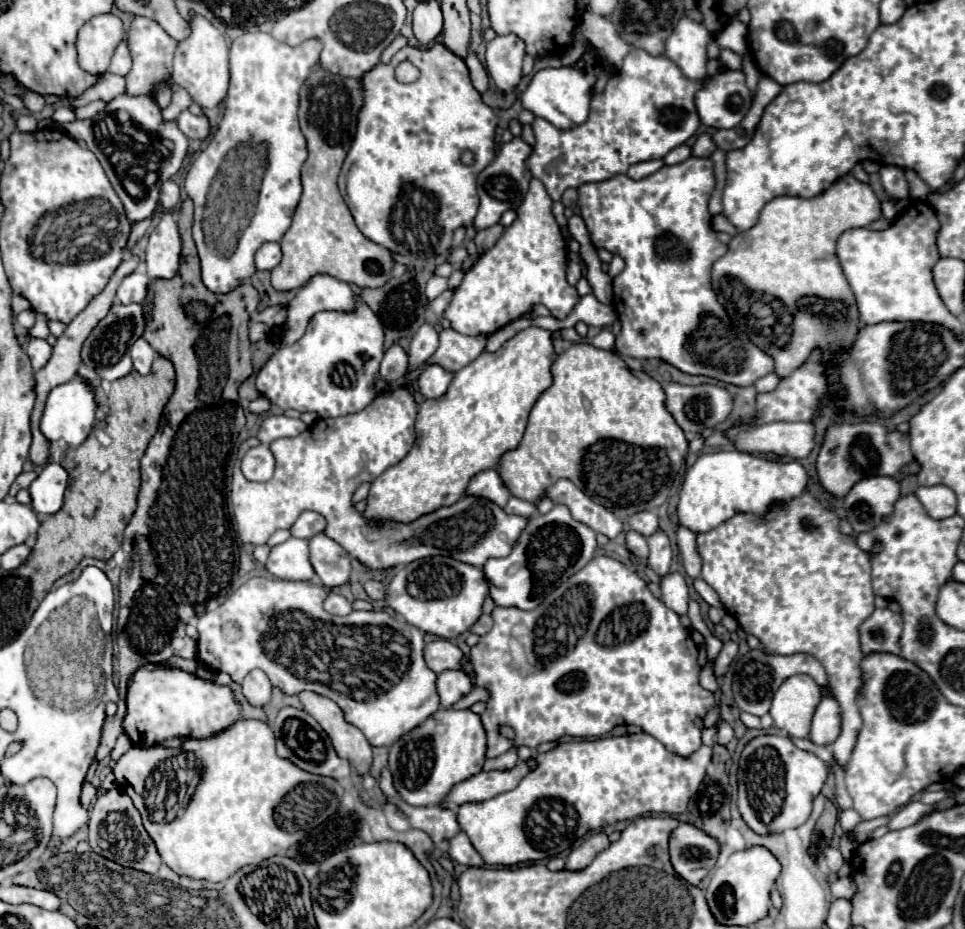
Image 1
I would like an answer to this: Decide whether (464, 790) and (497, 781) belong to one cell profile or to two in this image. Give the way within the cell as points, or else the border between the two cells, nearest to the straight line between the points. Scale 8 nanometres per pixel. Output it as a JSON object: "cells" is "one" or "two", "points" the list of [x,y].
{"cells":"one","points":[[484,791]]}

